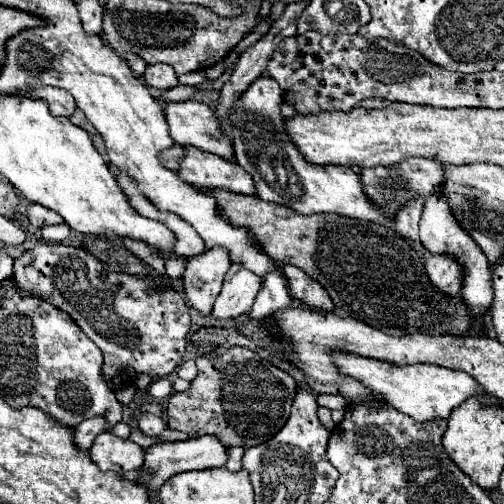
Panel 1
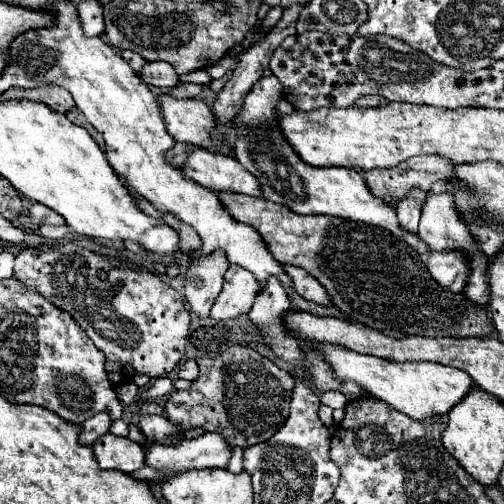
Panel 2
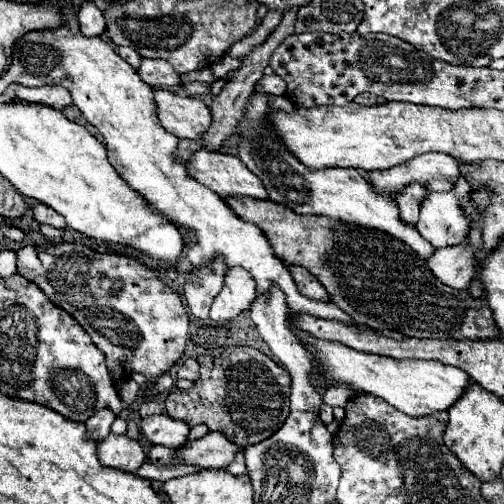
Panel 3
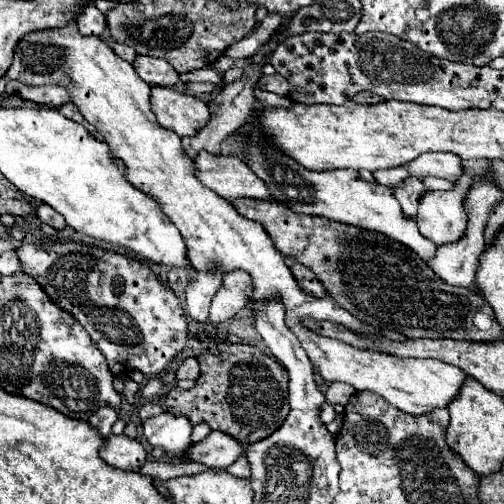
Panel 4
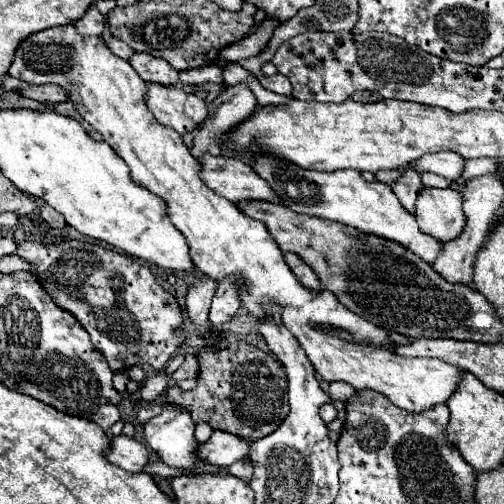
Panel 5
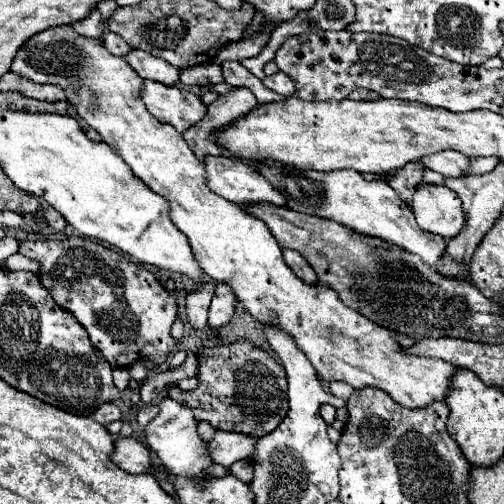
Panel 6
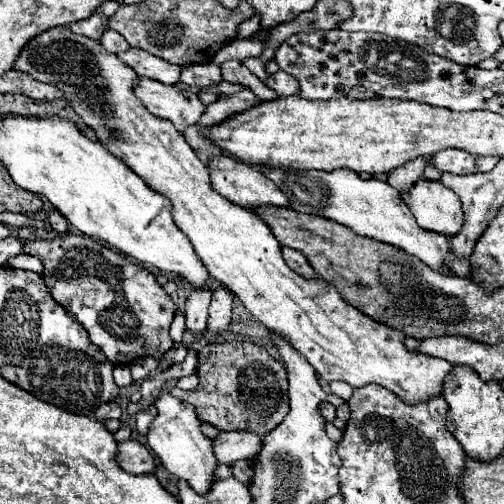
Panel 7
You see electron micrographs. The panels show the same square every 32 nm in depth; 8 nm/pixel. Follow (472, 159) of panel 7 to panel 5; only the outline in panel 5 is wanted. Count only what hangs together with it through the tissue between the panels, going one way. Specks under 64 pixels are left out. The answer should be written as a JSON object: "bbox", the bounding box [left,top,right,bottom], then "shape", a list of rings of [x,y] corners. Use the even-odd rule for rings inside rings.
{"bbox":[412,152,464,180],"shape":[[[434,152],[434,154],[424,154],[420,160],[412,162],[414,168],[420,168],[422,172],[434,172],[444,176],[446,180],[458,180],[464,172],[464,158],[456,152]]]}

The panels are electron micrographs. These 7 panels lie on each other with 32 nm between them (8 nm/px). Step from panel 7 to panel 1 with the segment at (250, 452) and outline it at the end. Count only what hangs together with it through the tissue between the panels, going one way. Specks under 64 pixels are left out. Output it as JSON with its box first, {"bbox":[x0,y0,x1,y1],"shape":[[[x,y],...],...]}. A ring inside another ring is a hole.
{"bbox":[138,436,228,492],"shape":[[[198,436],[192,440],[182,440],[182,442],[160,442],[154,444],[146,450],[146,458],[144,458],[144,470],[150,470],[150,476],[144,476],[142,480],[138,480],[140,484],[144,482],[148,492],[158,490],[168,478],[172,478],[178,472],[188,472],[188,470],[206,470],[206,468],[220,468],[224,466],[228,460],[228,448],[220,442],[218,436]]]}

